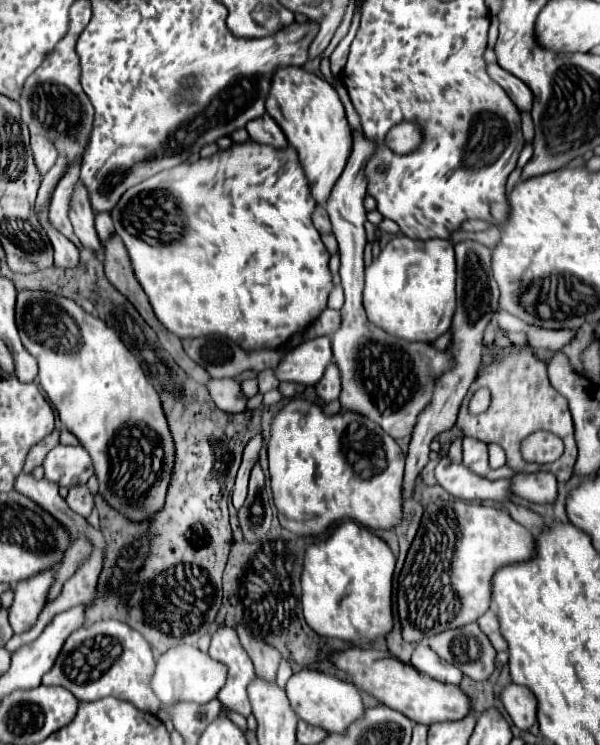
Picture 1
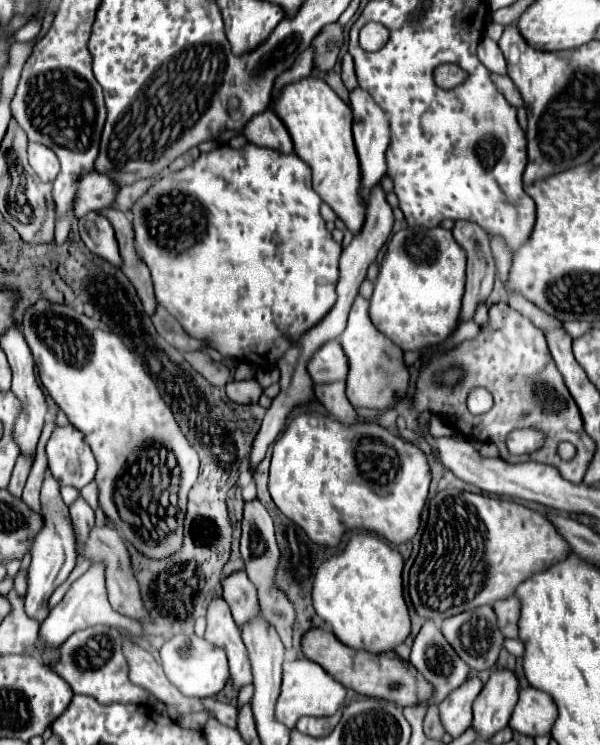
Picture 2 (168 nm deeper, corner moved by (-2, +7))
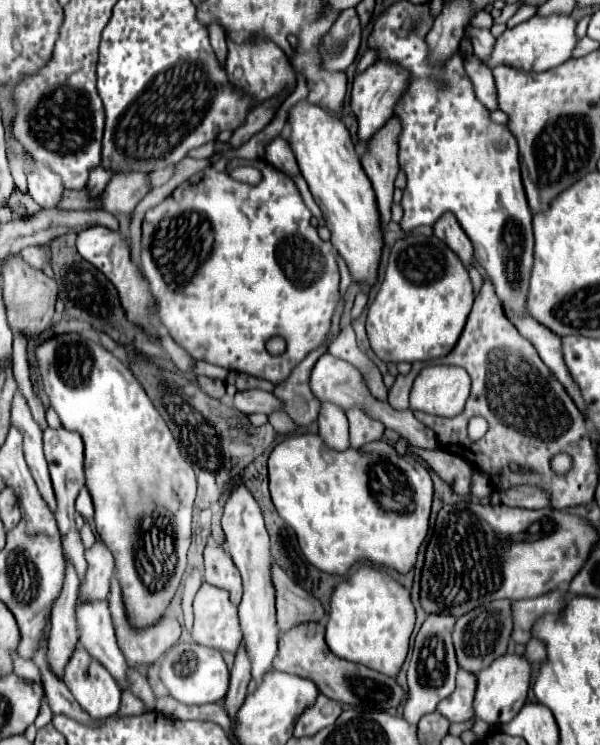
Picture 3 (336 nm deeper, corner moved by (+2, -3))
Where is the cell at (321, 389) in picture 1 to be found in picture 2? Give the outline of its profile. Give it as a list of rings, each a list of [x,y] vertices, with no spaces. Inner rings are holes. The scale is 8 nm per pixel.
[[[346,381],[314,385],[314,395],[332,415],[338,417],[338,421],[362,421],[346,399]]]

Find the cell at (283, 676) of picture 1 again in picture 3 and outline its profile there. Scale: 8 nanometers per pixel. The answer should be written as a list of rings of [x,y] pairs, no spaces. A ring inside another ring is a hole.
[[[272,565],[272,579],[276,587],[276,619],[280,631],[288,631],[296,623],[326,621],[324,605],[298,583],[288,579],[288,575],[276,565]]]

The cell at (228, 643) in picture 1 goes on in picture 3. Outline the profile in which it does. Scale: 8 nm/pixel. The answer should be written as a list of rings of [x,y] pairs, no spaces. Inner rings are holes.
[[[204,583],[194,599],[194,625],[192,625],[192,639],[204,647],[212,647],[218,651],[236,653],[242,641],[242,631],[238,623],[238,605],[230,601],[228,591]]]

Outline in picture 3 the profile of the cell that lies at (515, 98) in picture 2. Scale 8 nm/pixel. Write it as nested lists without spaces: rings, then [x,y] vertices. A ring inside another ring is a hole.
[[[472,55],[470,59],[464,61],[464,69],[470,75],[470,81],[474,85],[474,93],[476,97],[484,103],[486,109],[498,109],[496,103],[496,87],[494,87],[494,77],[492,77],[492,69],[482,65],[482,61]]]

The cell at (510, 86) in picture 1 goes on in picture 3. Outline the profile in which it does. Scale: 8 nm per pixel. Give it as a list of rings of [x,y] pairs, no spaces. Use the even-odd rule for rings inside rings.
[[[468,25],[466,27],[466,39],[470,39],[472,47],[474,47],[474,55],[478,59],[486,59],[490,53],[492,53],[492,47],[494,47],[494,37],[490,33],[490,29],[480,29],[480,27],[472,27]]]

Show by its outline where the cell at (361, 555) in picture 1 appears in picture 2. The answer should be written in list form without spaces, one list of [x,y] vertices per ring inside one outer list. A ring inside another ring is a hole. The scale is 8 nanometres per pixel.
[[[350,531],[344,549],[334,553],[316,571],[312,585],[312,605],[320,619],[324,619],[336,637],[354,649],[368,649],[372,653],[392,651],[410,635],[410,615],[402,597],[402,565],[404,559],[388,543],[366,531]]]

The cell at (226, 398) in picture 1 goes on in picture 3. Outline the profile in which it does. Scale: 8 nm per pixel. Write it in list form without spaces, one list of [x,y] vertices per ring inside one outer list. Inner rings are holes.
[[[252,389],[252,391],[242,391],[236,393],[232,407],[236,407],[238,411],[250,415],[250,413],[264,413],[270,415],[278,409],[282,409],[282,401],[268,391],[260,391],[260,389]]]

